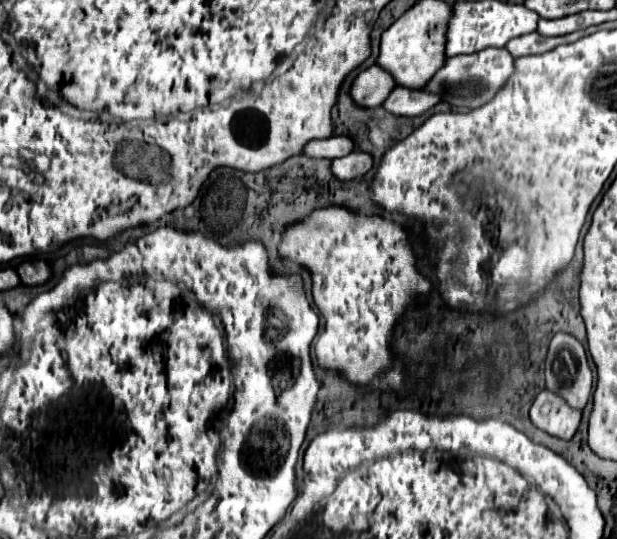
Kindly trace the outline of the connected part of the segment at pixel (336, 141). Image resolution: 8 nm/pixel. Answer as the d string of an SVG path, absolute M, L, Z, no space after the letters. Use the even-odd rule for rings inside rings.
M330 136L324 140L310 140L304 146L302 156L306 158L340 158L352 152L352 140L346 136Z

